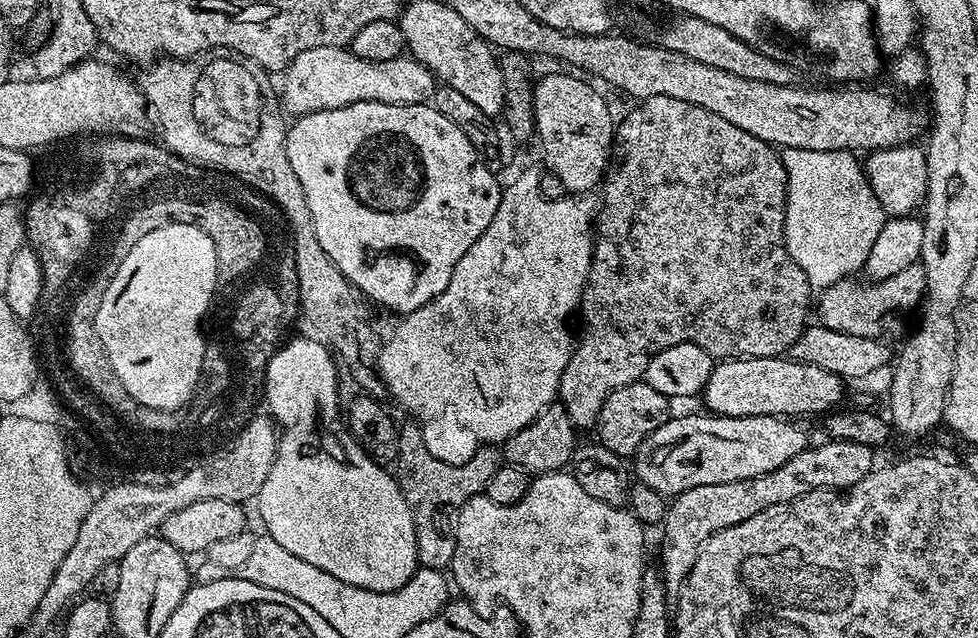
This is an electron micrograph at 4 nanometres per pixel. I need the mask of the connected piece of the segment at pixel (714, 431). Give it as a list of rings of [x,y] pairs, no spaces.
[[[673,415],[665,424],[658,426],[654,434],[647,436],[638,446],[634,463],[634,476],[639,483],[658,490],[666,498],[680,496],[686,490],[694,490],[694,486],[718,486],[722,482],[738,482],[746,478],[758,478],[762,474],[770,474],[770,470],[778,470],[778,466],[786,466],[790,458],[802,454],[809,447],[808,432],[792,418],[782,416],[704,416]]]

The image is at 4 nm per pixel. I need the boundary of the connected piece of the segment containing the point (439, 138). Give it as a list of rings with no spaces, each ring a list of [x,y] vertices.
[[[367,100],[366,102],[347,104],[334,110],[305,112],[297,115],[293,120],[296,121],[293,122],[292,129],[290,127],[287,129],[284,138],[286,158],[290,158],[290,166],[294,166],[294,174],[298,174],[298,182],[302,182],[302,190],[306,190],[306,206],[310,206],[310,218],[314,218],[314,234],[318,234],[318,242],[322,245],[322,250],[326,250],[326,254],[330,254],[330,262],[334,262],[334,266],[338,266],[340,273],[352,283],[353,289],[361,297],[369,296],[374,303],[381,304],[382,307],[389,308],[392,312],[400,312],[399,314],[407,314],[418,310],[430,303],[435,296],[442,294],[446,290],[446,286],[450,286],[450,274],[454,274],[454,266],[458,266],[462,254],[466,254],[466,250],[470,250],[470,246],[474,246],[474,242],[478,242],[478,238],[482,238],[486,226],[490,226],[490,222],[494,222],[494,214],[498,210],[498,202],[502,191],[501,181],[496,181],[495,174],[488,169],[491,168],[489,161],[485,160],[478,150],[474,150],[474,146],[470,146],[470,138],[466,138],[466,134],[462,134],[462,130],[458,130],[458,126],[454,126],[454,122],[450,122],[450,118],[446,118],[446,114],[438,114],[438,110],[428,102],[423,104],[387,104],[386,102]]]

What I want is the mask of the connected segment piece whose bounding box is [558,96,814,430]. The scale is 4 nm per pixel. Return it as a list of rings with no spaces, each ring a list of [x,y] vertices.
[[[655,96],[654,98],[646,98],[639,101],[635,105],[633,112],[628,112],[624,116],[624,121],[619,121],[618,127],[614,132],[614,148],[620,152],[620,165],[613,167],[611,171],[605,175],[602,181],[602,193],[604,192],[604,205],[599,205],[598,211],[594,216],[594,239],[592,241],[592,265],[590,266],[590,274],[588,275],[588,284],[584,288],[584,293],[580,299],[578,309],[578,320],[580,316],[580,332],[578,328],[578,339],[575,341],[572,357],[566,366],[566,370],[562,370],[562,382],[560,383],[560,391],[558,393],[559,403],[563,404],[566,414],[570,414],[572,424],[577,430],[584,428],[591,429],[596,423],[596,419],[600,417],[602,410],[602,402],[606,402],[606,398],[614,390],[618,390],[627,384],[634,384],[644,379],[644,371],[650,362],[650,358],[654,354],[658,354],[662,350],[666,350],[666,346],[678,346],[679,344],[697,344],[702,346],[702,350],[706,350],[713,358],[743,358],[745,356],[784,356],[791,349],[794,341],[804,333],[806,325],[809,323],[808,312],[810,316],[810,305],[814,300],[814,289],[809,284],[806,274],[802,270],[802,266],[798,266],[798,262],[794,262],[794,258],[790,258],[788,247],[784,241],[784,223],[786,222],[786,194],[788,193],[788,171],[784,165],[783,155],[773,145],[762,142],[762,138],[754,138],[754,134],[746,134],[746,130],[738,130],[738,126],[734,126],[734,122],[726,122],[726,118],[722,118],[718,114],[710,114],[710,110],[702,110],[702,106],[694,106],[690,102],[678,102],[678,98],[670,98],[669,96]]]

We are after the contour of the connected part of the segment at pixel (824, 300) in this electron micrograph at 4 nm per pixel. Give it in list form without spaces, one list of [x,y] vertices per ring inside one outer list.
[[[919,262],[906,266],[906,270],[898,270],[898,274],[885,280],[863,282],[864,284],[859,284],[858,281],[856,278],[839,280],[837,284],[832,284],[819,293],[814,312],[815,315],[816,312],[820,315],[819,323],[823,327],[871,340],[896,336],[904,328],[904,312],[915,313],[928,291],[924,265]]]

